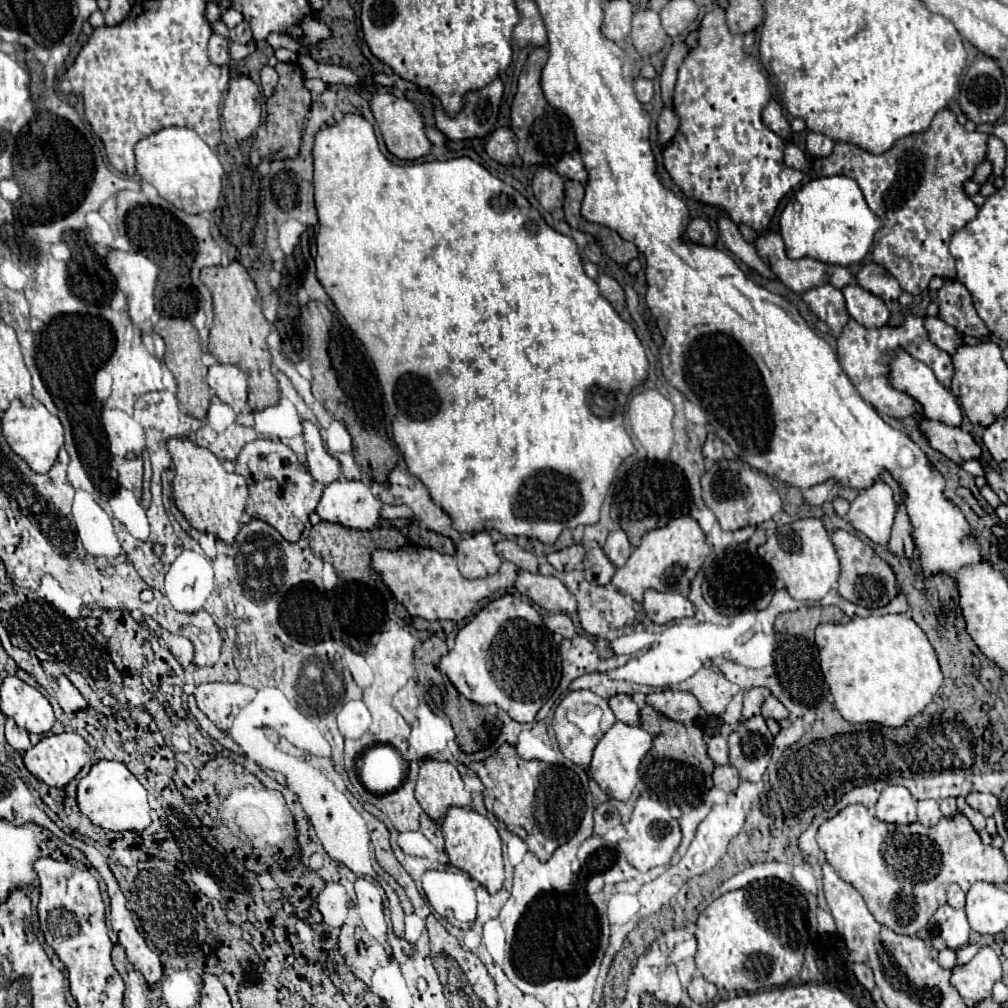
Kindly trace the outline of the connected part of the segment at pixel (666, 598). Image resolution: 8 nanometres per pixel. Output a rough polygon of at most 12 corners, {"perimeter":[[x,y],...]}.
{"perimeter":[[645,590],[655,624],[689,618],[695,606],[679,592]]}

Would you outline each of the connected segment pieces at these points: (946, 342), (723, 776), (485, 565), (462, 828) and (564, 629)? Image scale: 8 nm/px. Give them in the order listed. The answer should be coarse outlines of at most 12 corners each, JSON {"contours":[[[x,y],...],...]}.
{"contours":[[[941,318],[925,320],[933,344],[947,354],[963,344],[963,334]],[[729,764],[715,766],[715,788],[733,792],[741,784]],[[487,532],[457,544],[465,578],[487,578],[501,566]],[[451,806],[445,852],[491,894],[503,886],[497,828],[487,816]],[[545,614],[543,622],[563,638],[575,636],[567,614]]]}

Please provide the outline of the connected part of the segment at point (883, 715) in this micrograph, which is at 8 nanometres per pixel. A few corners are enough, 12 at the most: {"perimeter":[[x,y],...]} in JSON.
{"perimeter":[[907,614],[819,624],[847,722],[903,726],[943,684]]}

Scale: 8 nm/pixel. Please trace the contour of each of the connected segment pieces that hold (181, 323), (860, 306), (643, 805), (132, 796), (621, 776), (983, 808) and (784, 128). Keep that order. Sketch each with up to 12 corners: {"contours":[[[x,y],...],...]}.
{"contours":[[[161,318],[155,332],[167,346],[165,364],[177,400],[205,420],[211,388],[199,334],[189,320]],[[851,284],[847,310],[865,328],[881,328],[889,310],[881,298]],[[647,794],[637,798],[619,848],[641,872],[669,864],[679,822]],[[101,760],[77,786],[79,810],[113,832],[151,824],[147,790]],[[615,726],[589,772],[611,798],[629,800],[651,734]],[[971,792],[967,804],[993,816],[999,800],[993,794]],[[777,100],[763,110],[763,122],[783,140],[791,140],[791,126]]]}

